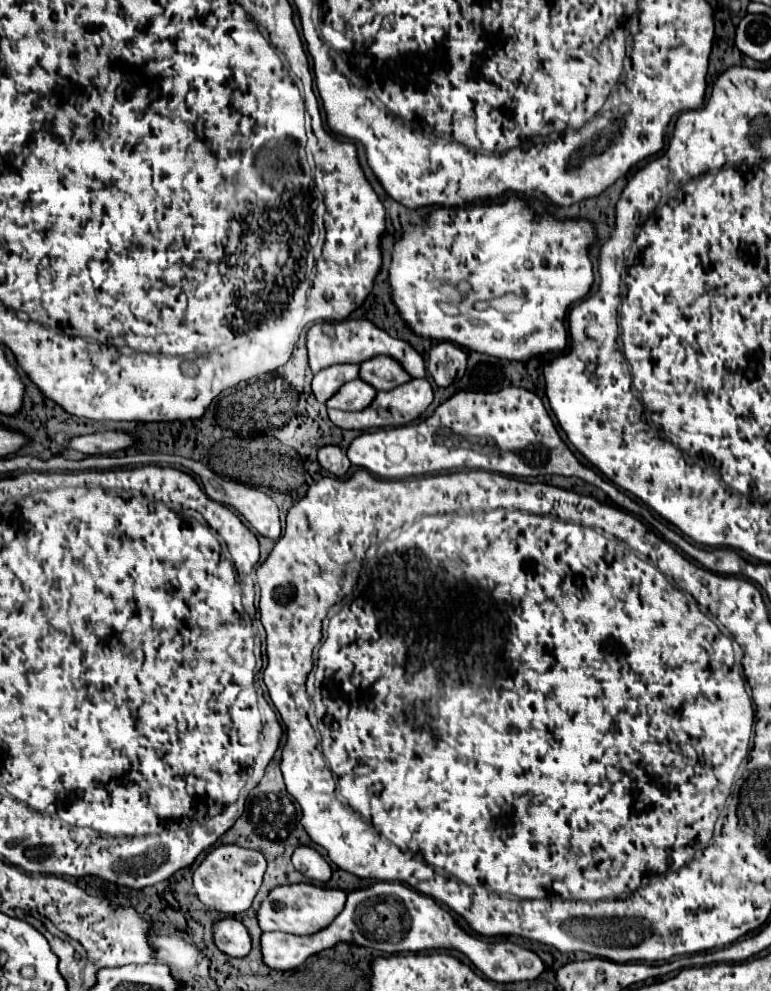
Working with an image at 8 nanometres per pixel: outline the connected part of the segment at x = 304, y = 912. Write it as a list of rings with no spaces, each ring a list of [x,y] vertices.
[[[290,884],[290,886],[278,886],[274,888],[264,904],[258,910],[258,922],[262,932],[288,932],[288,934],[300,934],[308,936],[312,932],[318,932],[326,924],[330,924],[344,908],[346,892],[334,890],[334,888],[322,888],[314,884]]]

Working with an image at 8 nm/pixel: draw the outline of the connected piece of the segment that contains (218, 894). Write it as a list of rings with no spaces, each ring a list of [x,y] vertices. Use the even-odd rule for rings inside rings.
[[[226,844],[214,848],[204,862],[194,872],[194,890],[204,906],[218,912],[234,915],[246,912],[252,906],[258,890],[262,888],[266,872],[266,858],[262,852],[252,848],[242,848],[236,844]]]

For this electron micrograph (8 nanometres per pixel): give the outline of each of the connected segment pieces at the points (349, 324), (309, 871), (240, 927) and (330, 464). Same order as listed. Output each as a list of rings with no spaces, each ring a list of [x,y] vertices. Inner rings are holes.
[[[340,320],[340,322],[320,322],[314,324],[308,330],[306,336],[306,346],[308,346],[308,360],[310,360],[310,368],[312,372],[320,372],[322,368],[328,368],[332,364],[344,364],[344,362],[352,362],[352,364],[362,364],[368,358],[374,358],[378,354],[386,354],[396,358],[410,376],[414,378],[424,378],[428,374],[426,370],[426,362],[422,358],[422,354],[418,350],[414,350],[408,342],[392,338],[390,334],[386,334],[382,328],[378,328],[374,322],[370,320]]]
[[[308,846],[296,848],[296,852],[292,854],[292,864],[300,874],[304,874],[312,882],[326,884],[332,878],[330,864],[314,848]]]
[[[224,918],[214,926],[216,946],[234,958],[244,958],[252,950],[252,940],[246,926],[236,918]]]
[[[322,446],[318,450],[318,462],[324,470],[332,472],[334,476],[344,476],[350,470],[350,460],[340,446]]]

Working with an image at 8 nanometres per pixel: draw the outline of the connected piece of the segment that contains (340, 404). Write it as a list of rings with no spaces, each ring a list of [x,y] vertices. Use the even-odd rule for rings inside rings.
[[[356,378],[344,384],[344,388],[340,388],[340,392],[336,392],[336,396],[332,396],[326,402],[326,406],[338,408],[338,410],[362,410],[374,400],[374,396],[376,396],[376,388]]]

